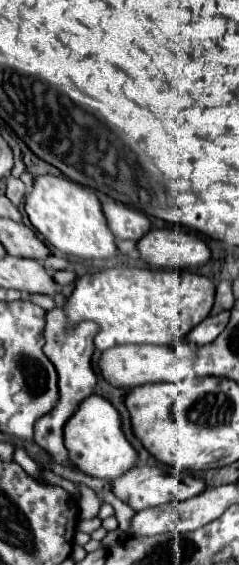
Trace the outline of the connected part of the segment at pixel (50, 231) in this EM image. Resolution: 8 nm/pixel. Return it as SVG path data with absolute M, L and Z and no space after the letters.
M35 177L33 189L25 197L25 211L37 233L41 233L53 247L63 253L77 255L81 259L107 259L117 253L115 237L107 229L107 221L97 195L79 183L69 181L67 177Z

